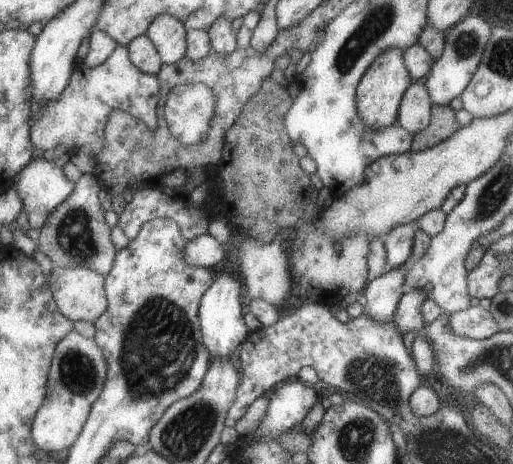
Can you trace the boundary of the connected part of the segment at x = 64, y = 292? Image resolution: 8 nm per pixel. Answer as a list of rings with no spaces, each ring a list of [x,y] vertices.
[[[57,266],[53,267],[49,280],[59,309],[71,321],[80,320],[95,324],[107,312],[106,277],[103,274],[87,266]]]

